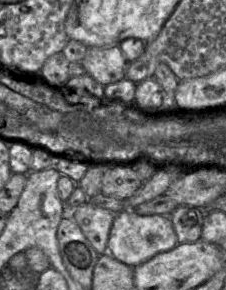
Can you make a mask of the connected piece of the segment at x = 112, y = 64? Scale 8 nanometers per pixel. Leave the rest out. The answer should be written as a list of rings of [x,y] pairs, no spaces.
[[[119,46],[91,47],[80,62],[87,74],[106,86],[125,78],[127,60]]]

